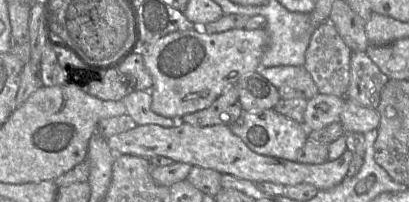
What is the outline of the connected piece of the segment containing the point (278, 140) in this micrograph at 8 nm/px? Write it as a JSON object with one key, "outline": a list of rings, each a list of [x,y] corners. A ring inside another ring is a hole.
{"outline":[[[274,109],[243,112],[229,127],[233,134],[241,138],[252,151],[289,161],[297,161],[298,151],[308,138],[308,130],[302,124],[287,118]]]}

